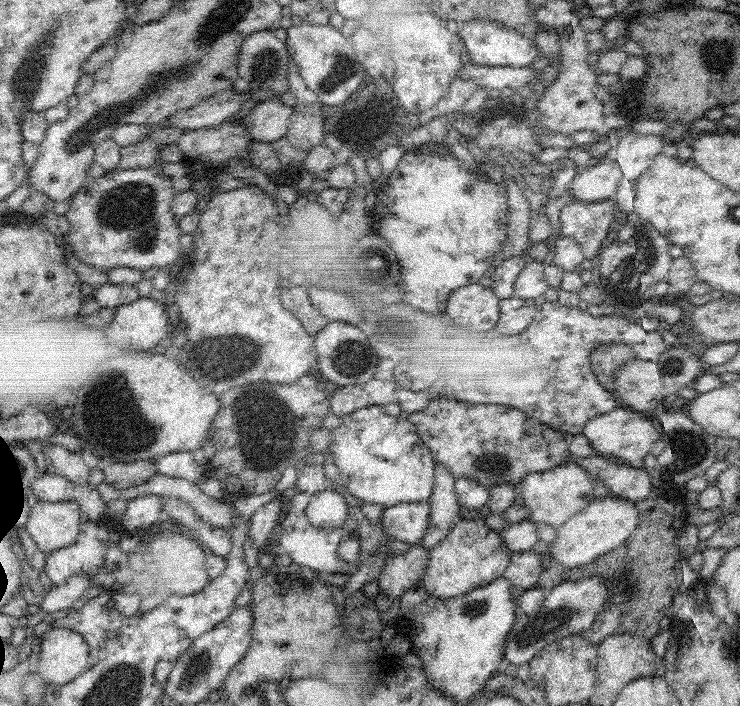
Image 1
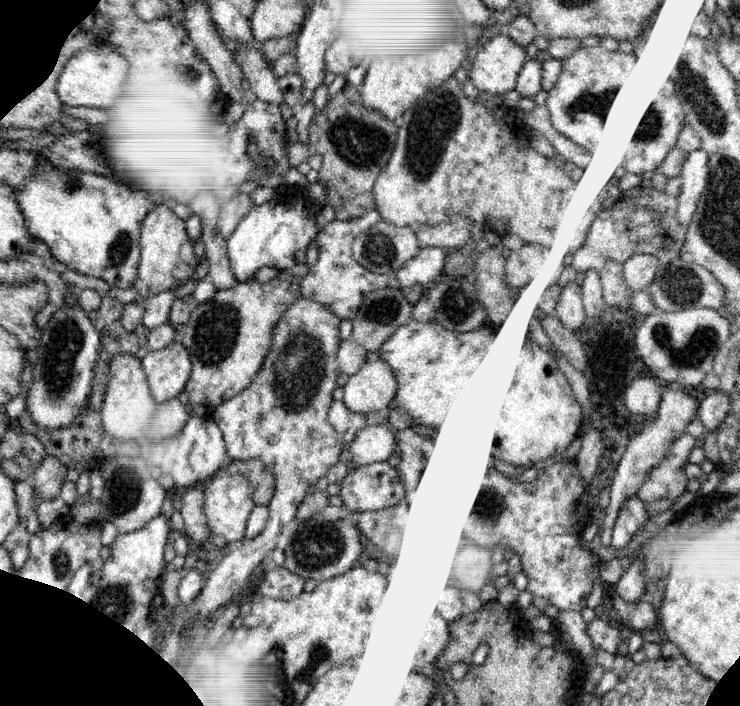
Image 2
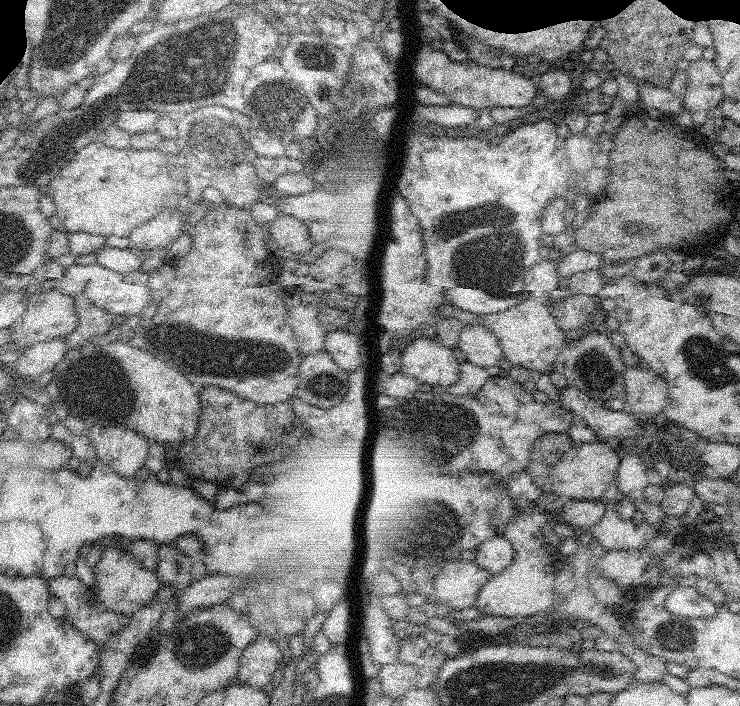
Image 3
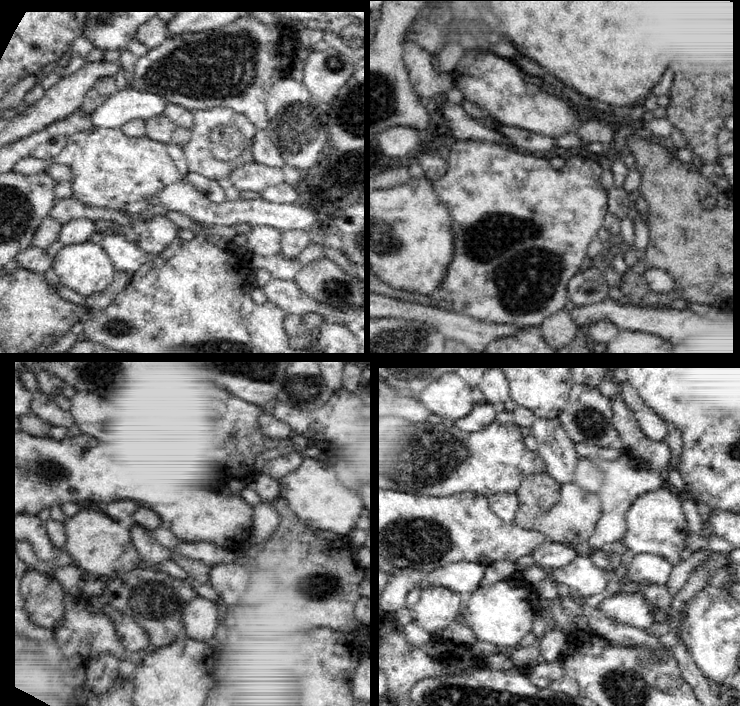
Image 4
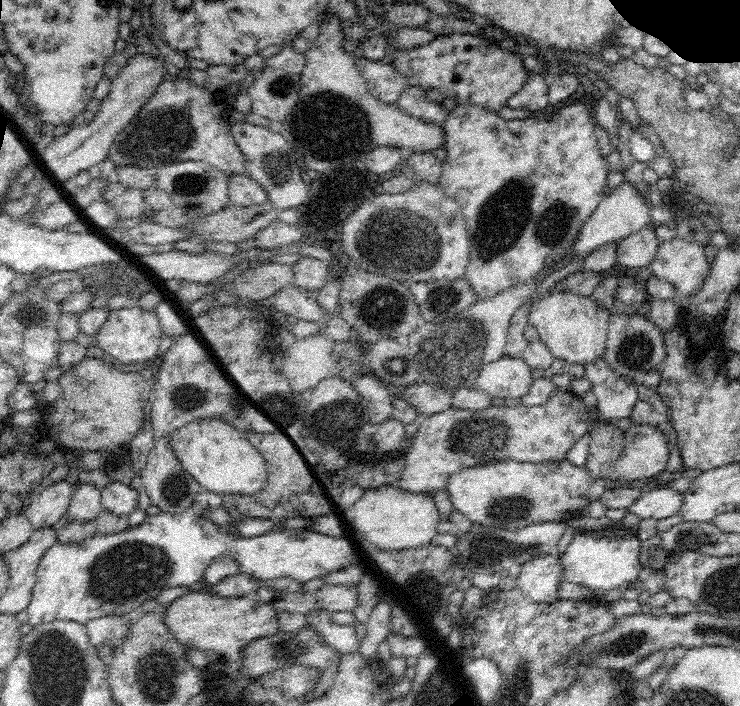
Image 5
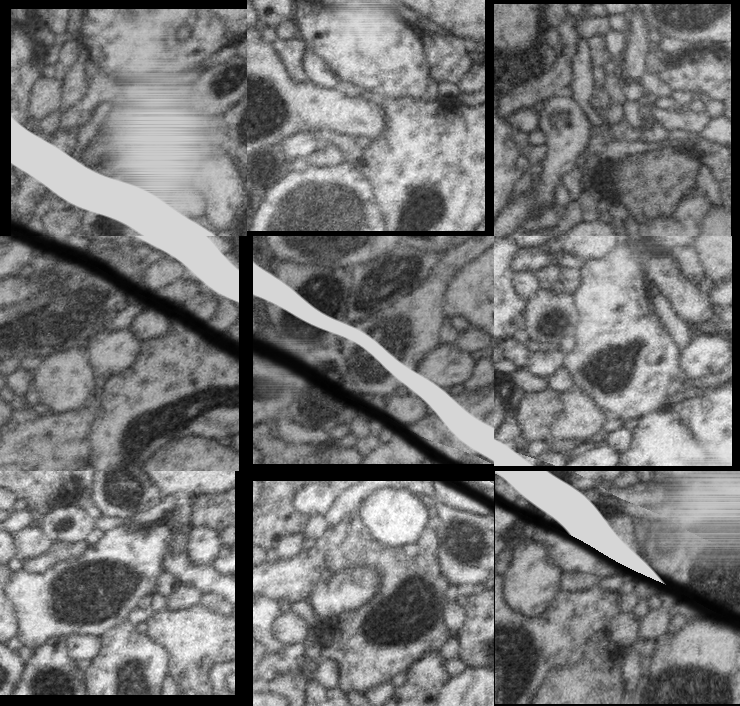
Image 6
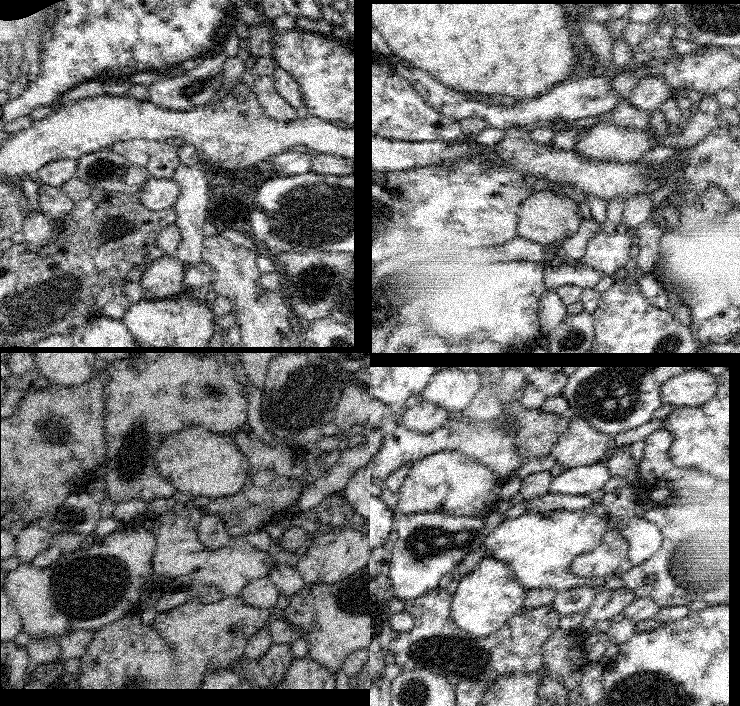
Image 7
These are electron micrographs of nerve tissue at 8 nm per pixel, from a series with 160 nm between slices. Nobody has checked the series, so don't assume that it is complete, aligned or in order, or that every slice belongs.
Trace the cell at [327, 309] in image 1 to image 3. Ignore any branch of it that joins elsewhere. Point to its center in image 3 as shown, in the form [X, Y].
[345, 346]

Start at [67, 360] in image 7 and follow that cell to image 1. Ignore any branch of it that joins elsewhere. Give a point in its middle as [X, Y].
[142, 325]

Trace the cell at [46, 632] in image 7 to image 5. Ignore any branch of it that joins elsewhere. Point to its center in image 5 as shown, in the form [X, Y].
[109, 576]

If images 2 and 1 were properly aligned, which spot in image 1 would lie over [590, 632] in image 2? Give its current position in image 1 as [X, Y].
[599, 15]

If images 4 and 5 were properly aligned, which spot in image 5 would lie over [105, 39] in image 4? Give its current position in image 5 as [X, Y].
[54, 127]

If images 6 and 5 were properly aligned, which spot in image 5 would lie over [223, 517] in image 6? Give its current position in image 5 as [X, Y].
[257, 523]

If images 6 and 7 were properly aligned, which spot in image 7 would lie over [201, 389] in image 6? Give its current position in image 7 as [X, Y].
[198, 376]

